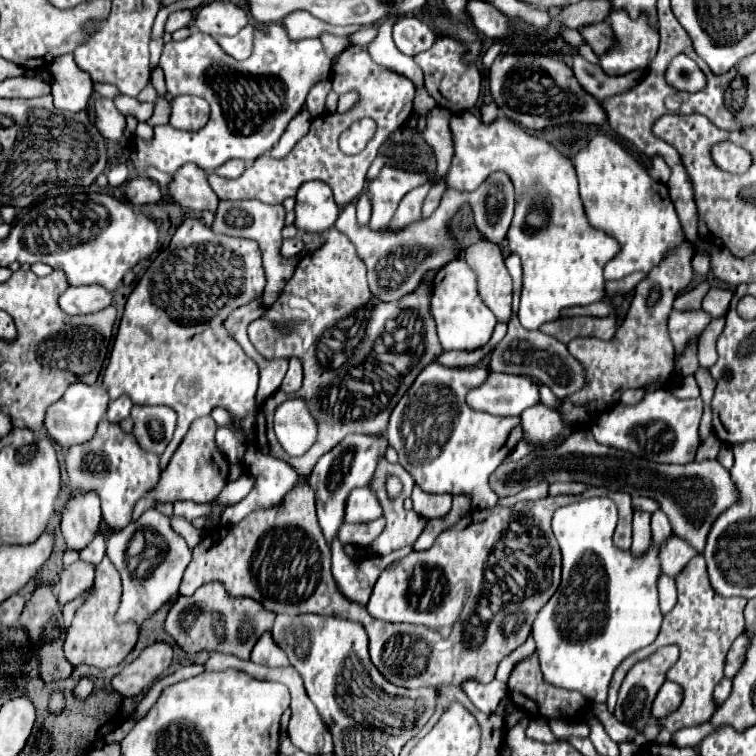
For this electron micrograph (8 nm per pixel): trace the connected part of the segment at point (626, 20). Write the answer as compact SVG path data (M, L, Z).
M613 12L609 20L619 44L613 52L607 52L601 58L601 68L605 74L619 76L631 70L647 68L659 48L657 28L643 16L639 20L631 20L625 12Z

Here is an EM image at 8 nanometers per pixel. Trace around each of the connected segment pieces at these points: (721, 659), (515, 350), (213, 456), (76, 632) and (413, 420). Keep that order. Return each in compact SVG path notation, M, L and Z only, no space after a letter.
M695 556L695 560L691 560L685 566L685 570L677 576L677 592L679 592L679 600L677 600L675 608L669 614L665 614L657 640L651 646L637 650L637 654L631 654L629 658L625 658L625 662L621 662L621 666L613 674L606 701L609 712L613 714L619 686L621 686L625 674L631 670L631 666L635 662L651 656L661 646L667 646L667 644L679 646L679 652L681 652L679 660L667 672L667 680L673 680L679 686L683 686L683 702L677 712L673 712L671 716L667 716L663 720L663 726L665 726L663 742L671 742L671 734L677 732L679 728L699 726L699 724L707 722L711 718L711 714L717 710L717 706L713 702L713 690L719 684L719 680L723 678L723 666L725 666L725 656L727 656L729 646L733 644L733 640L737 636L743 634L743 628L745 628L745 620L743 620L745 598L717 596L717 592L713 592L713 588L709 584L707 564L705 564L703 556Z
M517 316L511 318L507 336L497 344L497 348L491 354L491 370L493 372L507 372L507 374L523 374L529 378L535 378L537 382L543 382L551 388L557 400L565 398L567 392L577 392L585 384L585 372L581 370L581 364L567 352L567 346L559 342L553 336L547 336L543 332L531 332L525 330Z
M211 416L197 418L197 422L193 422L187 436L183 438L183 442L179 444L179 448L175 450L175 454L171 456L169 464L163 468L163 472L157 480L157 500L155 500L155 486L153 486L153 490L149 494L145 494L145 498L141 498L137 502L137 506L133 508L131 522L135 522L145 510L153 508L155 502L191 500L191 502L203 504L203 502L213 502L217 498L217 494L227 484L229 462L215 444L215 430L217 430L217 424Z
M103 558L103 562L97 566L95 572L95 584L87 600L77 608L73 624L67 632L65 640L65 656L73 666L87 664L100 670L119 665L135 647L139 630L134 622L115 624L113 616L121 602L121 578L115 570L115 566L109 562L109 558Z
M431 362L421 370L413 386L405 392L405 396L395 406L389 428L387 442L397 450L399 464L413 476L415 484L427 494L465 494L471 498L471 508L493 508L499 496L489 488L491 472L513 452L517 442L523 438L523 430L519 428L519 418L499 418L483 412L473 412L465 404L465 392L483 384L487 380L485 368L447 368L437 362Z

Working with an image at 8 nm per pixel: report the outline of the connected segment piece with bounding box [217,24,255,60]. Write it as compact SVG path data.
M249 24L249 26L245 26L237 36L227 37L221 40L217 38L217 42L219 42L219 46L221 46L229 56L233 56L235 60L245 60L245 58L251 56L251 50L253 50L253 44L251 44L253 30L255 30L255 28Z

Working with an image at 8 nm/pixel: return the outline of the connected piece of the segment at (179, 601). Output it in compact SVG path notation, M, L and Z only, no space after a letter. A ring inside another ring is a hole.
M217 582L201 586L193 596L177 596L167 612L163 628L185 652L223 652L247 658L261 638L273 626L275 614L249 598L231 598Z

